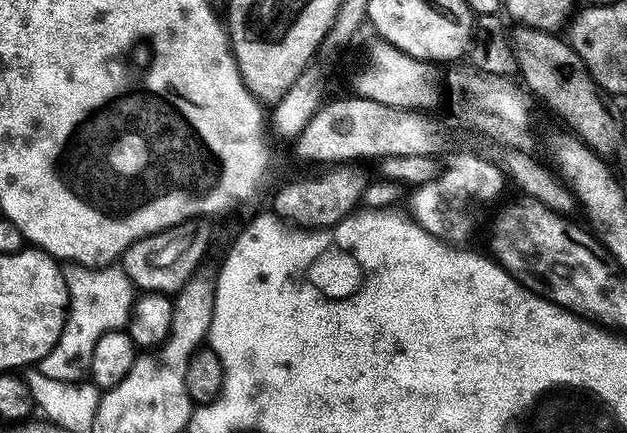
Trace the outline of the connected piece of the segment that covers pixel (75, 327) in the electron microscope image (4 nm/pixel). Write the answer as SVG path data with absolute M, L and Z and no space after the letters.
M68 263L63 267L63 276L67 286L67 320L57 345L49 349L37 369L45 373L45 377L53 377L53 381L78 383L88 378L97 341L101 341L105 333L124 330L131 320L131 306L135 304L137 288L119 265L98 269Z

